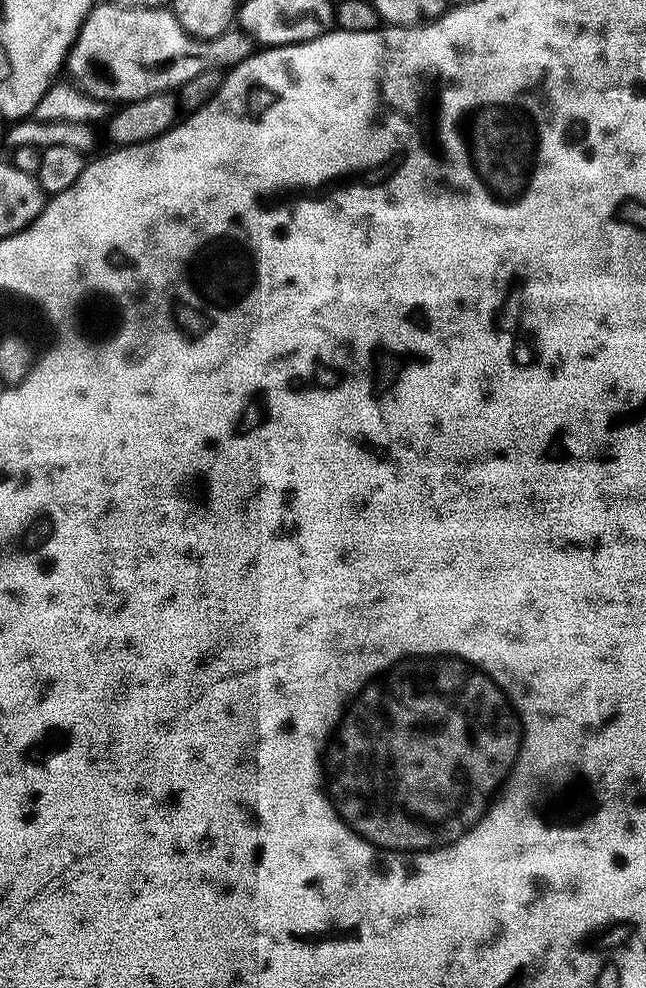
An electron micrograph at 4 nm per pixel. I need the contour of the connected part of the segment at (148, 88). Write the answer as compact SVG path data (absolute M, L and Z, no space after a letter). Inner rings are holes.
M97 3L93 7L69 48L66 61L71 83L105 102L141 100L155 92L179 90L194 74L211 68L233 68L254 51L252 37L239 30L201 40L191 36L167 7L125 8L116 4Z

